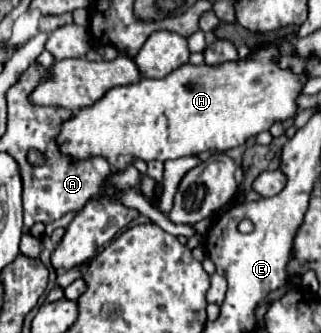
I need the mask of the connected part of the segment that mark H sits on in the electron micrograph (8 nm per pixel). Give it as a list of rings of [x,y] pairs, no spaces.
[[[269,45],[255,51],[253,57],[239,59],[235,63],[223,63],[219,67],[197,67],[187,63],[163,79],[141,79],[125,87],[113,87],[93,105],[73,111],[73,117],[59,125],[55,143],[59,151],[69,155],[73,161],[103,157],[115,171],[125,171],[135,159],[167,161],[185,155],[223,153],[243,145],[249,137],[267,131],[275,121],[285,121],[297,113],[295,95],[301,93],[305,77],[295,77],[291,71],[279,69],[273,63],[275,55],[277,47]]]

